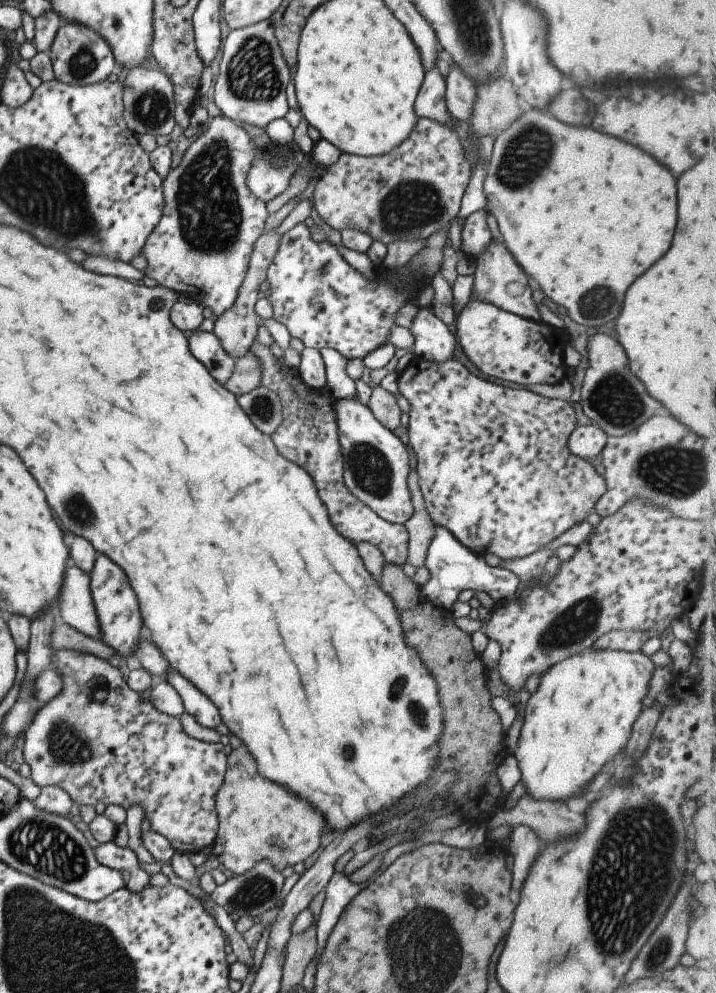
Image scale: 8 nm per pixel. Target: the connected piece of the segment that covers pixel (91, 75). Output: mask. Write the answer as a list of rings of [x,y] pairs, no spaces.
[[[78,22],[63,23],[48,51],[55,79],[64,84],[74,84],[74,86],[98,84],[98,82],[108,80],[110,74],[117,72],[118,69],[110,44],[98,32],[86,28]]]

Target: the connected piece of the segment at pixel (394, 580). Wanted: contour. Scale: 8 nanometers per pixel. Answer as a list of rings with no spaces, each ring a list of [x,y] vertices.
[[[384,562],[379,582],[399,612],[416,608],[421,598],[421,591],[418,585],[415,586],[413,579],[404,573],[402,566]]]

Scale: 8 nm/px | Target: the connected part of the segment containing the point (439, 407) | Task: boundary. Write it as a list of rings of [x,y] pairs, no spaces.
[[[424,358],[413,359],[403,371],[398,373],[398,388],[400,396],[406,398],[410,404],[406,439],[409,440],[416,454],[418,486],[423,494],[426,510],[436,526],[442,526],[448,532],[452,532],[452,536],[474,554],[482,557],[486,553],[492,553],[499,556],[501,560],[516,560],[516,558],[524,558],[541,551],[560,534],[564,534],[568,528],[580,524],[583,520],[586,521],[588,514],[595,510],[596,502],[606,492],[606,480],[596,472],[595,462],[586,461],[570,452],[568,438],[577,426],[576,412],[570,401],[550,399],[524,388],[506,388],[484,378],[478,378],[461,362],[453,358],[442,364],[430,362]]]

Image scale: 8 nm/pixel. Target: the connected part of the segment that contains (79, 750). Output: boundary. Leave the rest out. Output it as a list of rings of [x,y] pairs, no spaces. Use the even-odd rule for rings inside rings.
[[[74,649],[54,650],[54,652],[52,652],[52,668],[62,676],[62,690],[60,690],[60,694],[54,696],[50,702],[41,705],[36,714],[34,714],[34,718],[32,718],[32,722],[30,722],[24,734],[23,755],[25,763],[31,768],[32,780],[40,787],[58,786],[62,788],[62,790],[65,790],[70,795],[73,802],[76,802],[79,806],[82,806],[82,804],[96,806],[98,802],[103,802],[106,806],[116,804],[122,806],[124,810],[128,810],[130,806],[138,804],[138,806],[144,810],[142,820],[146,819],[150,821],[149,830],[164,836],[176,852],[183,852],[184,854],[196,853],[212,844],[218,834],[219,825],[218,814],[216,812],[216,792],[218,792],[220,786],[224,784],[224,777],[226,770],[228,770],[229,756],[226,756],[222,743],[213,744],[190,737],[182,729],[179,718],[164,714],[152,706],[152,704],[150,704],[150,698],[142,698],[143,692],[136,692],[136,690],[132,690],[132,688],[126,684],[126,680],[120,670],[112,666],[107,660],[99,658],[94,654]],[[94,680],[98,680],[98,682],[96,682],[98,688],[104,688],[104,690],[108,692],[108,696],[106,696],[106,700],[103,702],[96,702],[96,700],[92,699],[92,686],[94,686],[92,682],[94,682]]]

